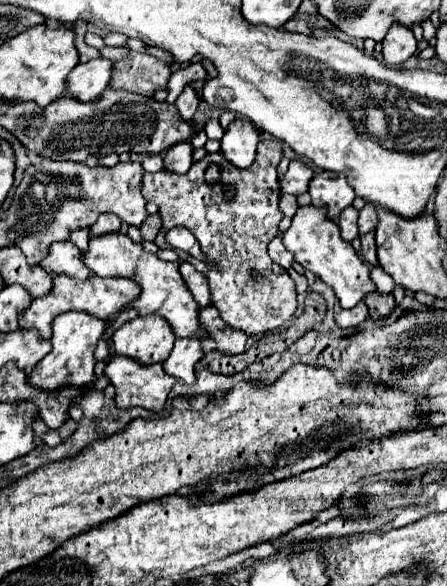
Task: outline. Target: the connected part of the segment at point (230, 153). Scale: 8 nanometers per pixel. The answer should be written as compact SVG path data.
M235 119L221 139L221 153L237 169L247 169L255 159L259 131L247 119Z

